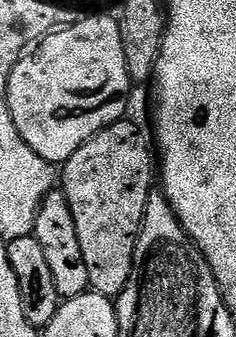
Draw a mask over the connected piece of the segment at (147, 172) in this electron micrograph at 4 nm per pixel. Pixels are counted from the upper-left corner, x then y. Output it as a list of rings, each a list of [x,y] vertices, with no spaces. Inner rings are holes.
[[[121,120],[102,128],[68,162],[62,166],[62,191],[74,212],[74,224],[78,228],[78,241],[82,244],[82,256],[90,268],[90,287],[95,293],[117,299],[126,288],[132,275],[136,239],[140,236],[142,220],[146,212],[146,200],[154,189],[154,146],[129,120]]]

